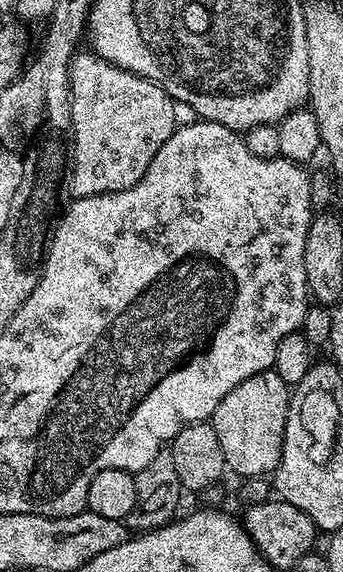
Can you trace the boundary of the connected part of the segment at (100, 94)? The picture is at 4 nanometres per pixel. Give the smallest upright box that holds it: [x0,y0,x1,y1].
[72,50,178,197]

